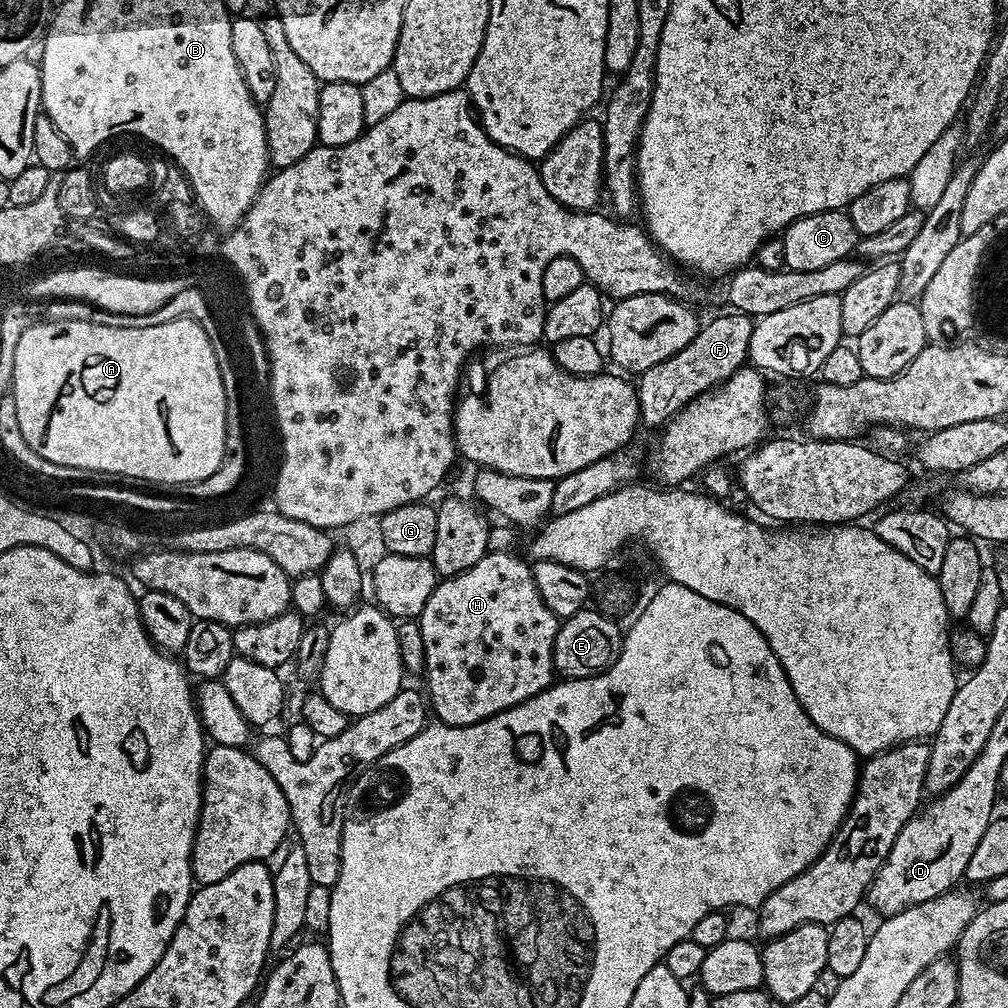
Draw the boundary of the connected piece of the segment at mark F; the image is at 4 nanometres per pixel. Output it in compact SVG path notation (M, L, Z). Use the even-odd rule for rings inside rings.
M743 314L728 315L732 316L716 316L709 324L707 321L694 342L690 342L686 350L678 350L674 358L666 358L666 362L658 362L658 366L650 366L650 370L639 373L640 419L645 425L659 429L680 413L694 397L710 391L730 378L730 374L745 367L754 320Z

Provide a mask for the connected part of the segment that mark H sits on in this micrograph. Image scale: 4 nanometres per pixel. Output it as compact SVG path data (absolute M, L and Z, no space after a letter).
M515 551L511 552L489 552L481 560L474 562L470 570L466 570L457 576L449 576L441 579L436 588L430 594L430 599L426 601L426 606L422 614L418 617L418 623L422 630L422 642L426 646L426 662L422 679L428 683L426 687L426 699L434 713L435 719L442 724L448 724L451 728L470 728L483 725L491 721L502 710L518 706L534 694L546 690L554 682L554 669L552 659L554 658L554 638L558 634L561 621L552 613L550 606L542 602L542 594L538 594L538 586L534 586L534 574L532 573L532 564L524 561L522 557L516 556Z

